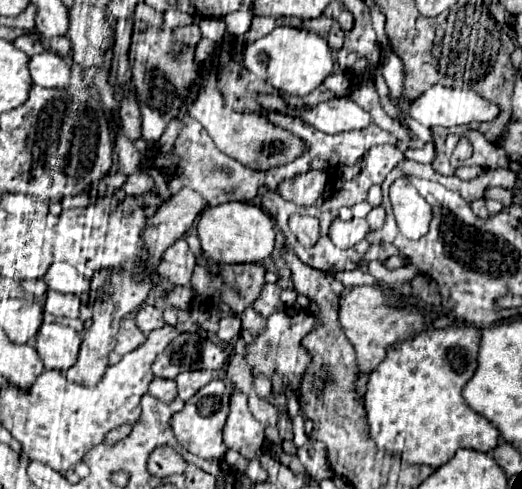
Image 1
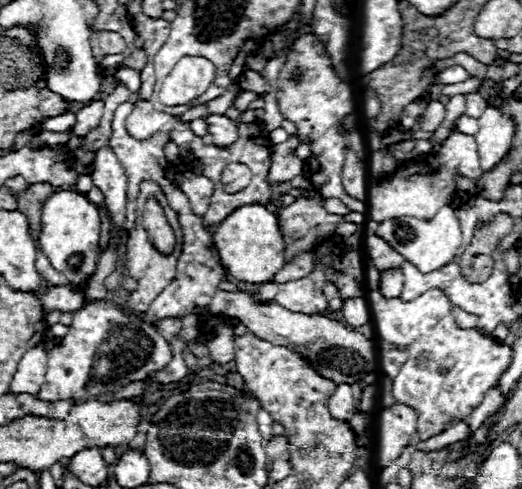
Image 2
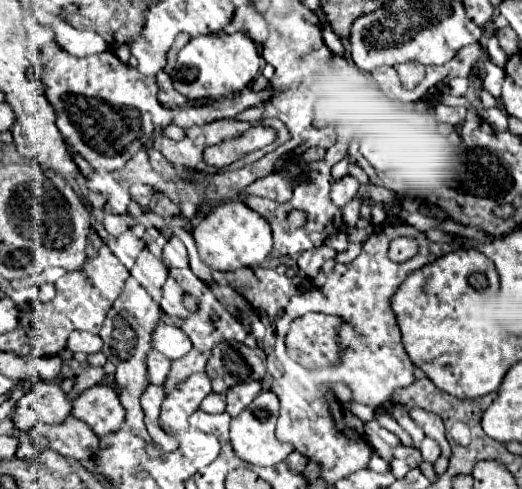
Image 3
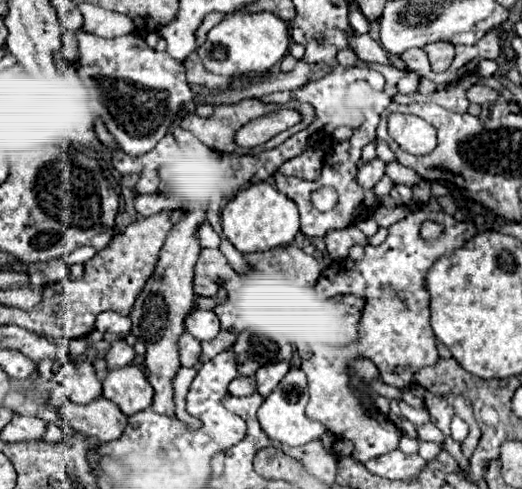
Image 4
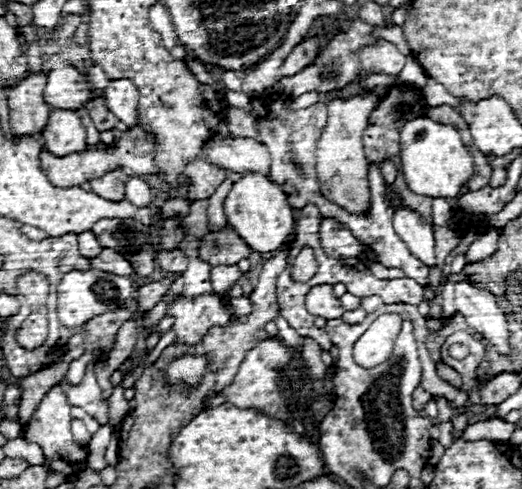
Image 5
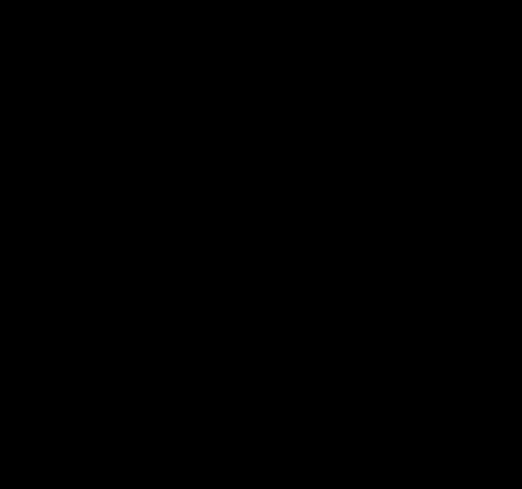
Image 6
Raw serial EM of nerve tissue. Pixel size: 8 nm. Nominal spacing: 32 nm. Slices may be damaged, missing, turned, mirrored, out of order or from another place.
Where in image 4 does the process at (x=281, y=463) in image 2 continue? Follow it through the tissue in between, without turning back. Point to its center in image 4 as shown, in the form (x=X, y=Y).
(x=25, y=299)

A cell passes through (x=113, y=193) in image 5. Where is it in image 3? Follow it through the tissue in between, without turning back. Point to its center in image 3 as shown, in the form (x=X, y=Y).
(x=159, y=365)

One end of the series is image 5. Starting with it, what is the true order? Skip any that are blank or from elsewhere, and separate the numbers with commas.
5, 1, 2, 4, 3

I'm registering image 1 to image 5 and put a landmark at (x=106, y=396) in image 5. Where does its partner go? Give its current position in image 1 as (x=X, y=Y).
(x=298, y=464)

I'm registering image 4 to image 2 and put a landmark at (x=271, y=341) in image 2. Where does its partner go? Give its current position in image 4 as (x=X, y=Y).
(x=166, y=249)

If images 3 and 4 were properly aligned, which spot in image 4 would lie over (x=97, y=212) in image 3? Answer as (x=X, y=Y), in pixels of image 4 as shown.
(x=126, y=193)

